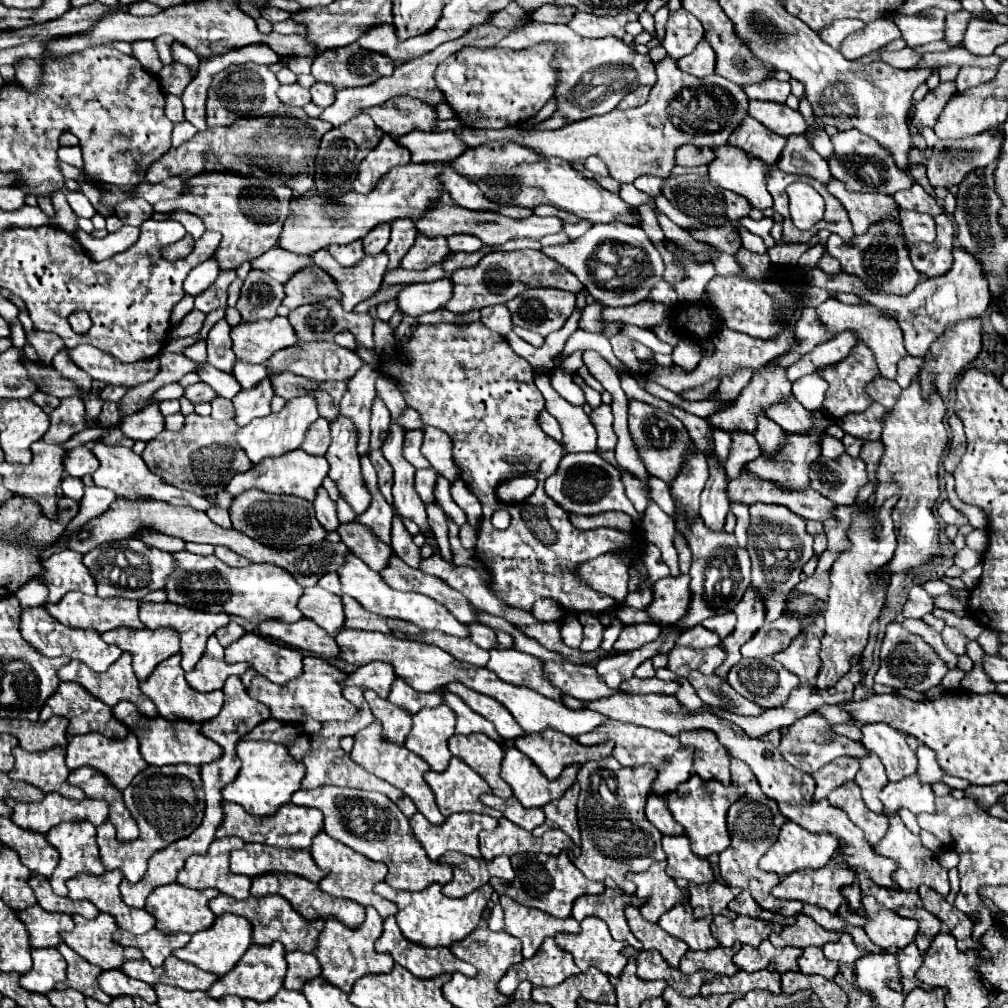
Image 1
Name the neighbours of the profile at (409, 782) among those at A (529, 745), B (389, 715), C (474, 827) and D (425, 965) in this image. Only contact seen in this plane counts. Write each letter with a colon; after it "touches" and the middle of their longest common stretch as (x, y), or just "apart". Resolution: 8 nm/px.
A: apart
B: touches (384, 738)
C: touches (429, 820)
D: apart

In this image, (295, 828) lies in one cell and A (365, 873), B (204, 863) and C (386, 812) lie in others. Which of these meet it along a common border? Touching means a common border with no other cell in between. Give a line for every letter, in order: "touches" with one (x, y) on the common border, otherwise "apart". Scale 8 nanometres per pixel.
A: touches (315, 836)
B: touches (230, 836)
C: touches (315, 808)

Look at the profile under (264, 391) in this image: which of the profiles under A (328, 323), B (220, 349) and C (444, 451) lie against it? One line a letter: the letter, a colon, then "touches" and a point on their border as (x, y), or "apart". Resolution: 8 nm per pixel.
A: apart
B: apart
C: apart

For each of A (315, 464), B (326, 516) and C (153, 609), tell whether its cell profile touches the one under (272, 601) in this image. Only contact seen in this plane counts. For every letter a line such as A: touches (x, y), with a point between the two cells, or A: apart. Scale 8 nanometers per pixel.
A: apart
B: apart
C: touches (197, 610)

